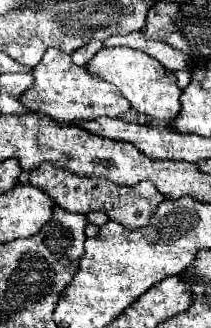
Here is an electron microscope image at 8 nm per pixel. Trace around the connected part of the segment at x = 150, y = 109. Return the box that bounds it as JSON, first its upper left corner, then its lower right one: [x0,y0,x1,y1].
[86,47,182,121]

